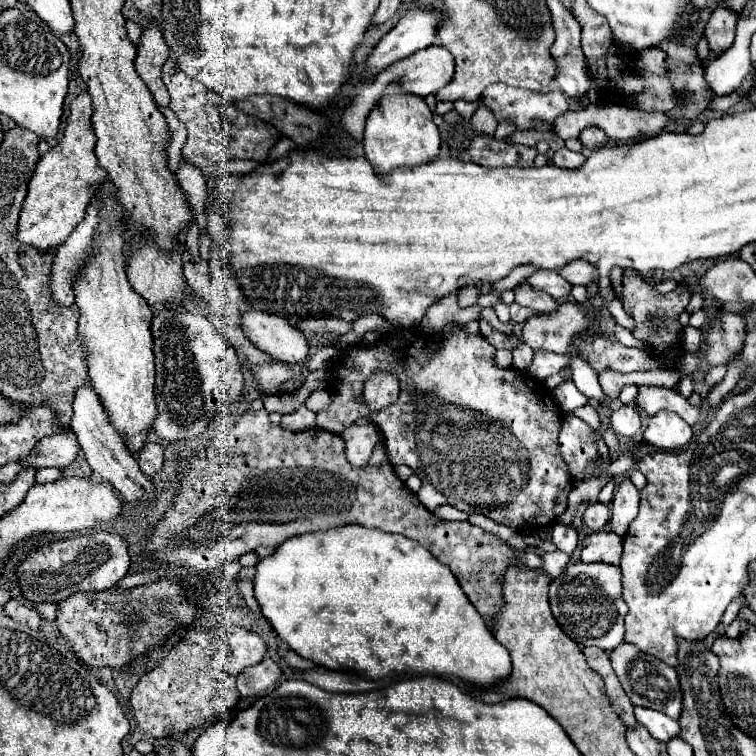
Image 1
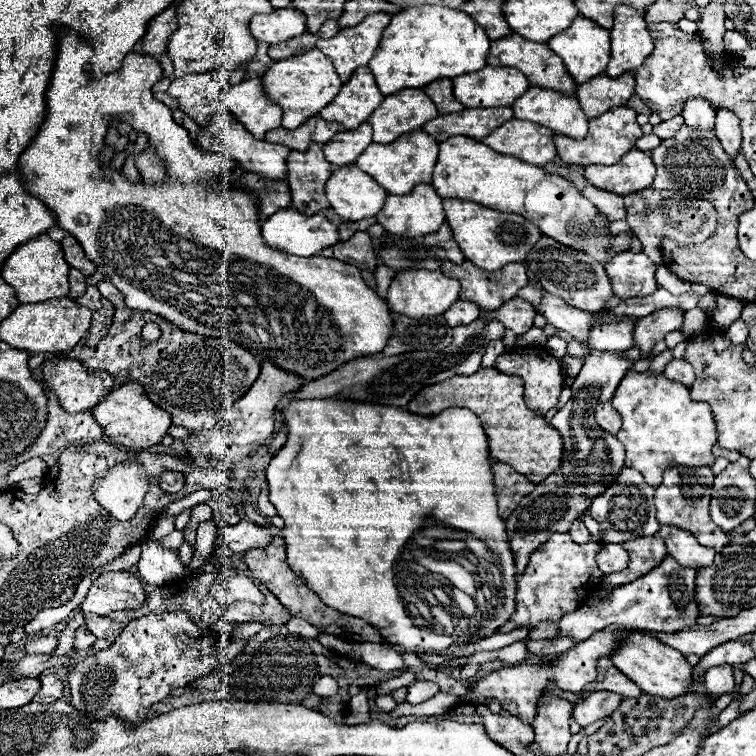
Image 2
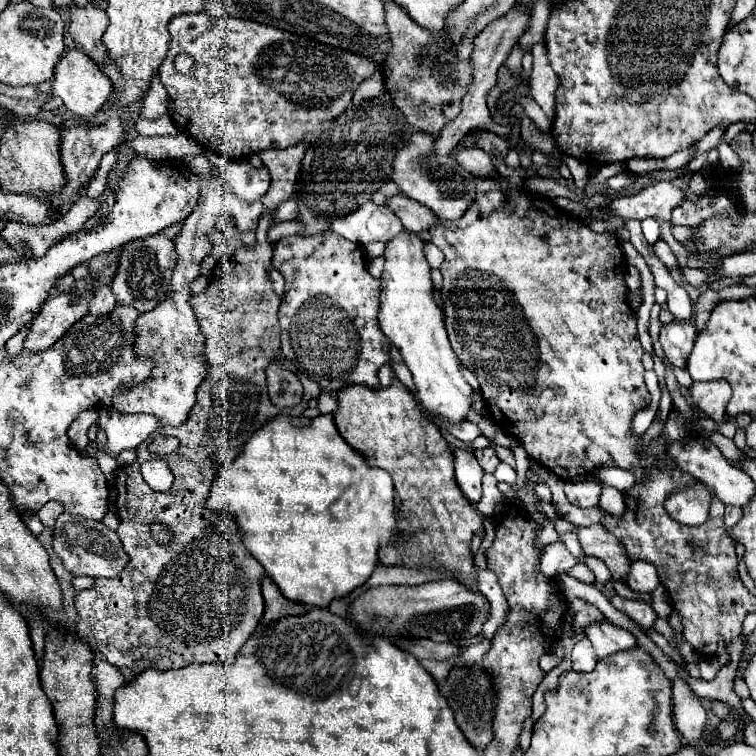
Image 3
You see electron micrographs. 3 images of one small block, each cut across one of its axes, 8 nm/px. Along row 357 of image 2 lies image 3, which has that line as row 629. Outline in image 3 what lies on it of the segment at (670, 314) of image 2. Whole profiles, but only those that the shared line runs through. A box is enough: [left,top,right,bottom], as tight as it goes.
[622,600,658,630]

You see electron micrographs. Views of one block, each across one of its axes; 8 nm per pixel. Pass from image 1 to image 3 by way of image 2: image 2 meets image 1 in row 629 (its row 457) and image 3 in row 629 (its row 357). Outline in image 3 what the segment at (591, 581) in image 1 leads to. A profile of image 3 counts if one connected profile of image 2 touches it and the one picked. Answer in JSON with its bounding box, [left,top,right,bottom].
[586,622,638,660]

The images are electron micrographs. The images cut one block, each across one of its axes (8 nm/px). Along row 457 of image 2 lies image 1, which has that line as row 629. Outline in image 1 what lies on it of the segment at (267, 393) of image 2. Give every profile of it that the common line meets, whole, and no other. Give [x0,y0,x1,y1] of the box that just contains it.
[130,626,266,738]

